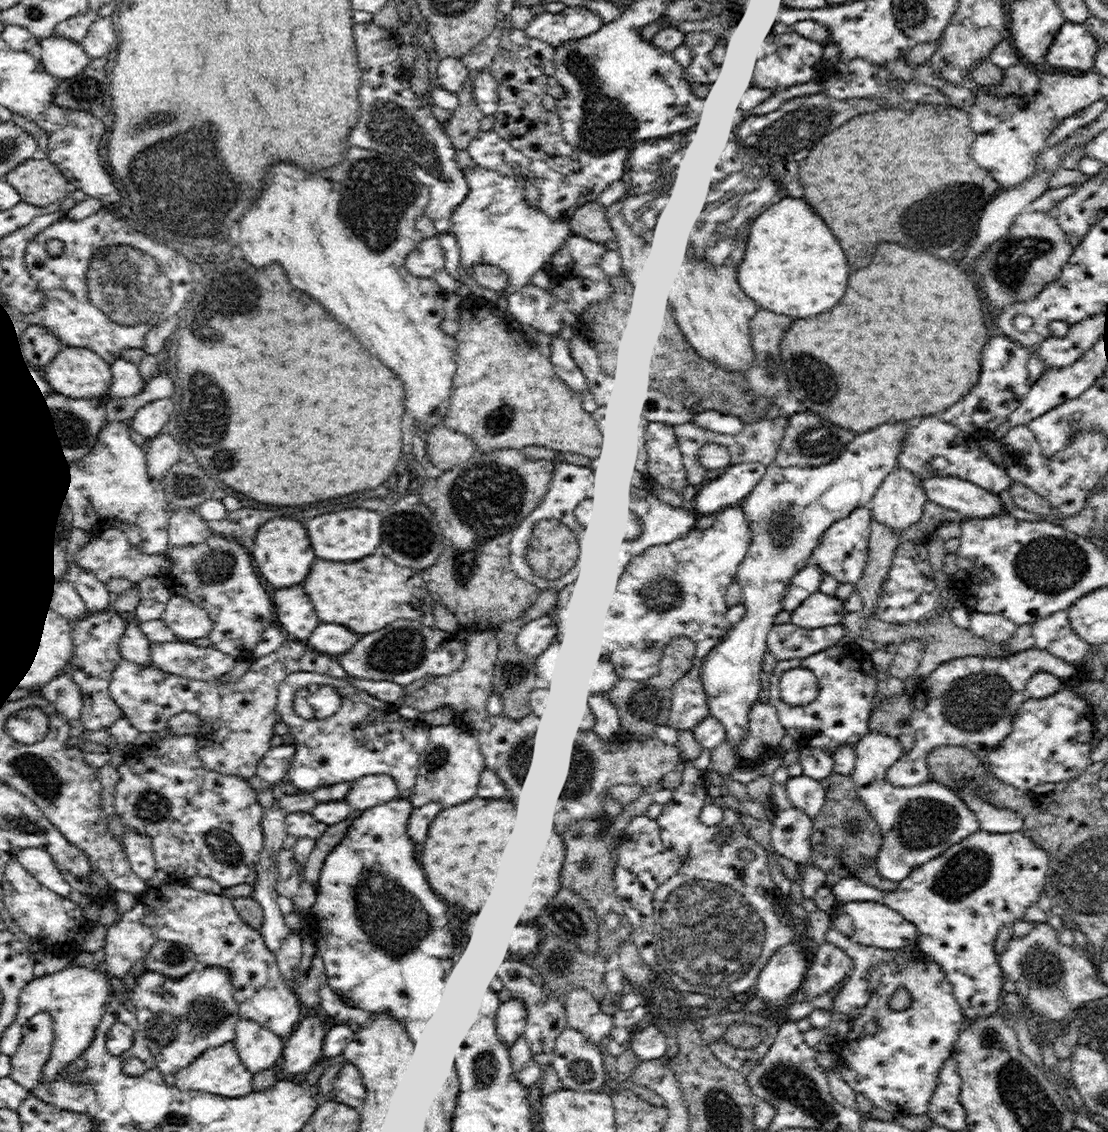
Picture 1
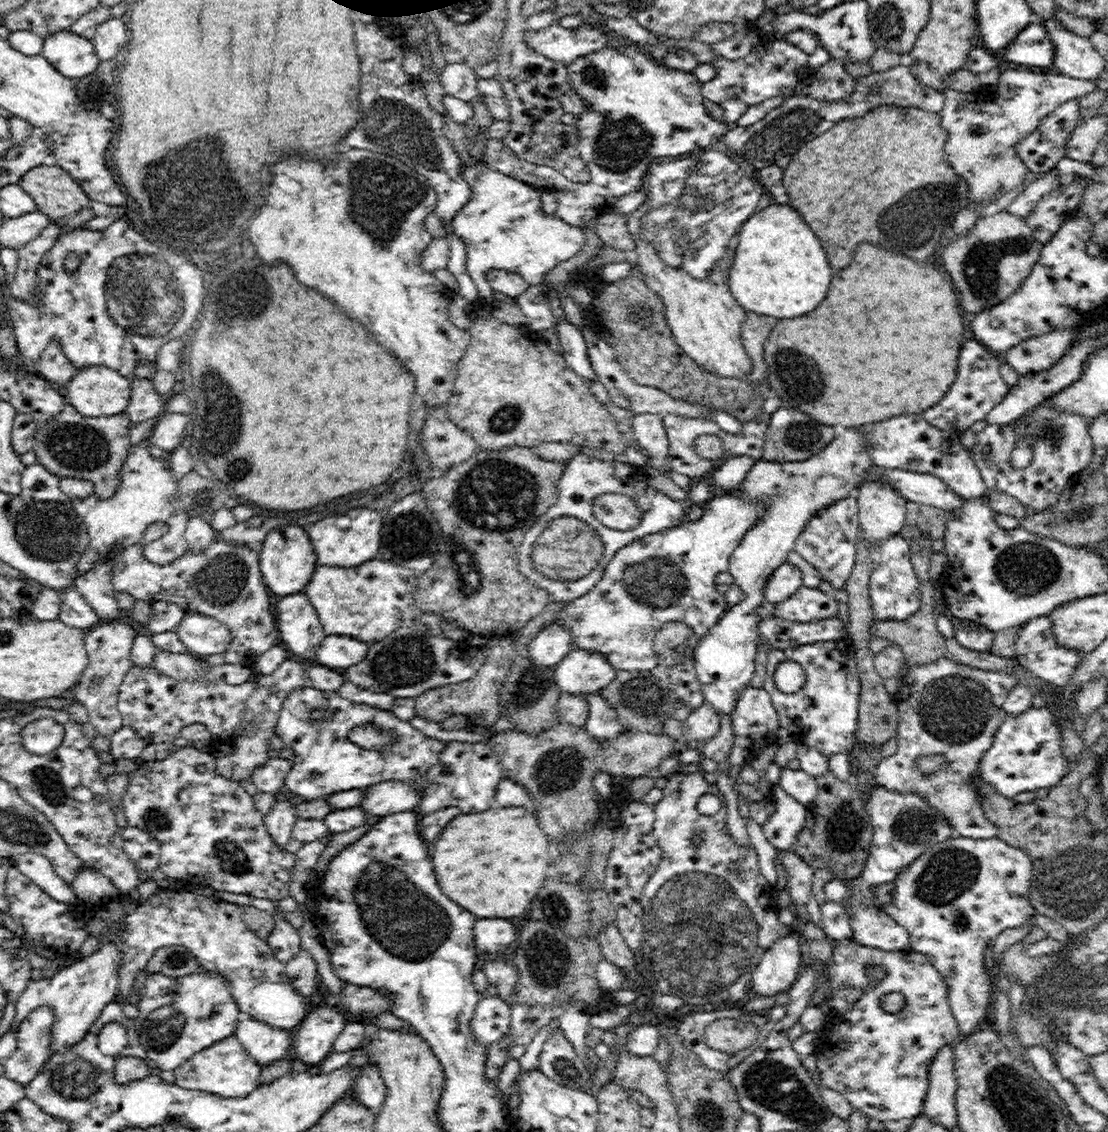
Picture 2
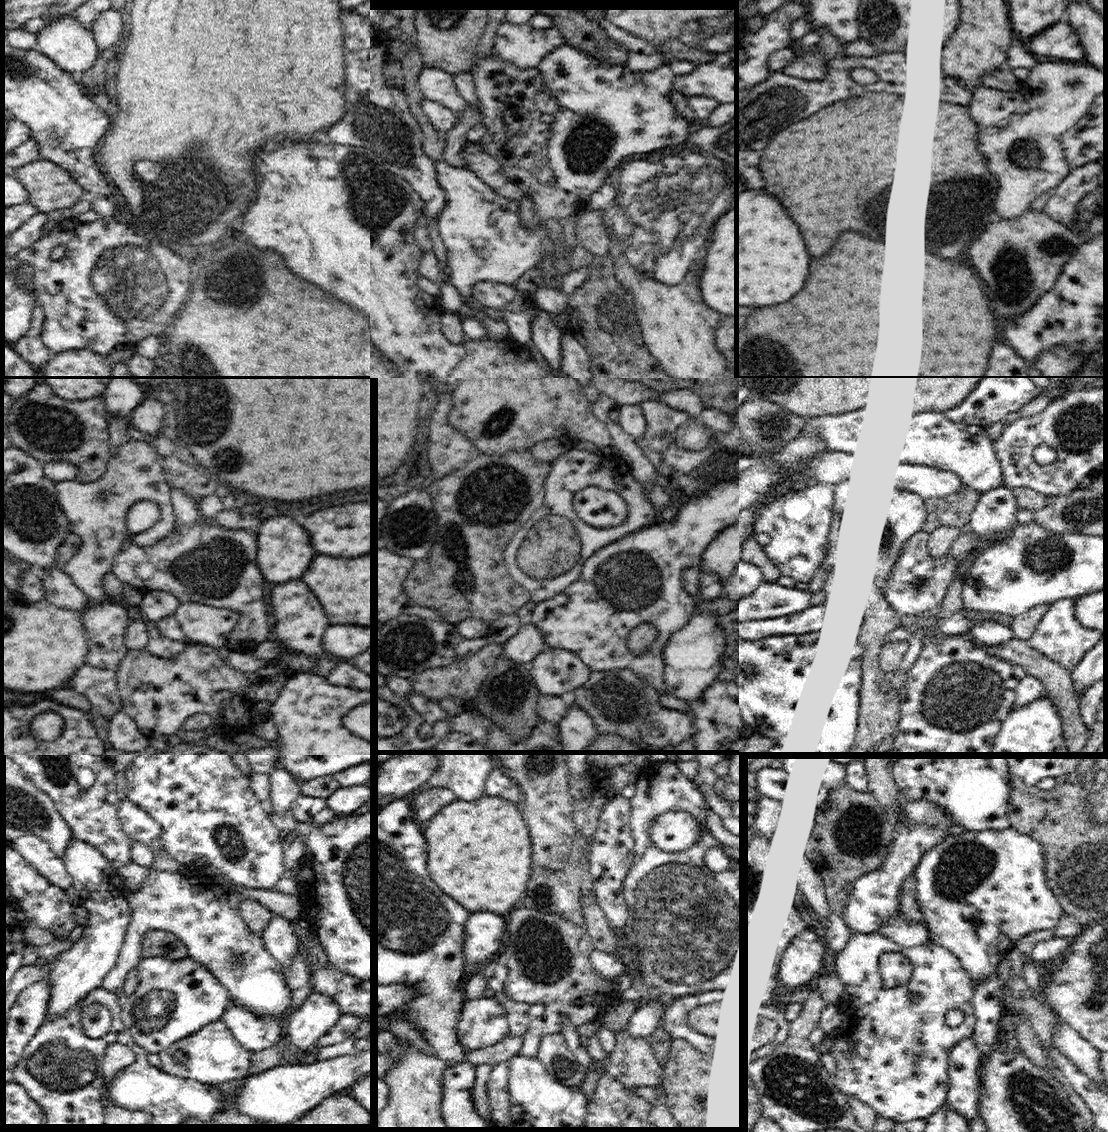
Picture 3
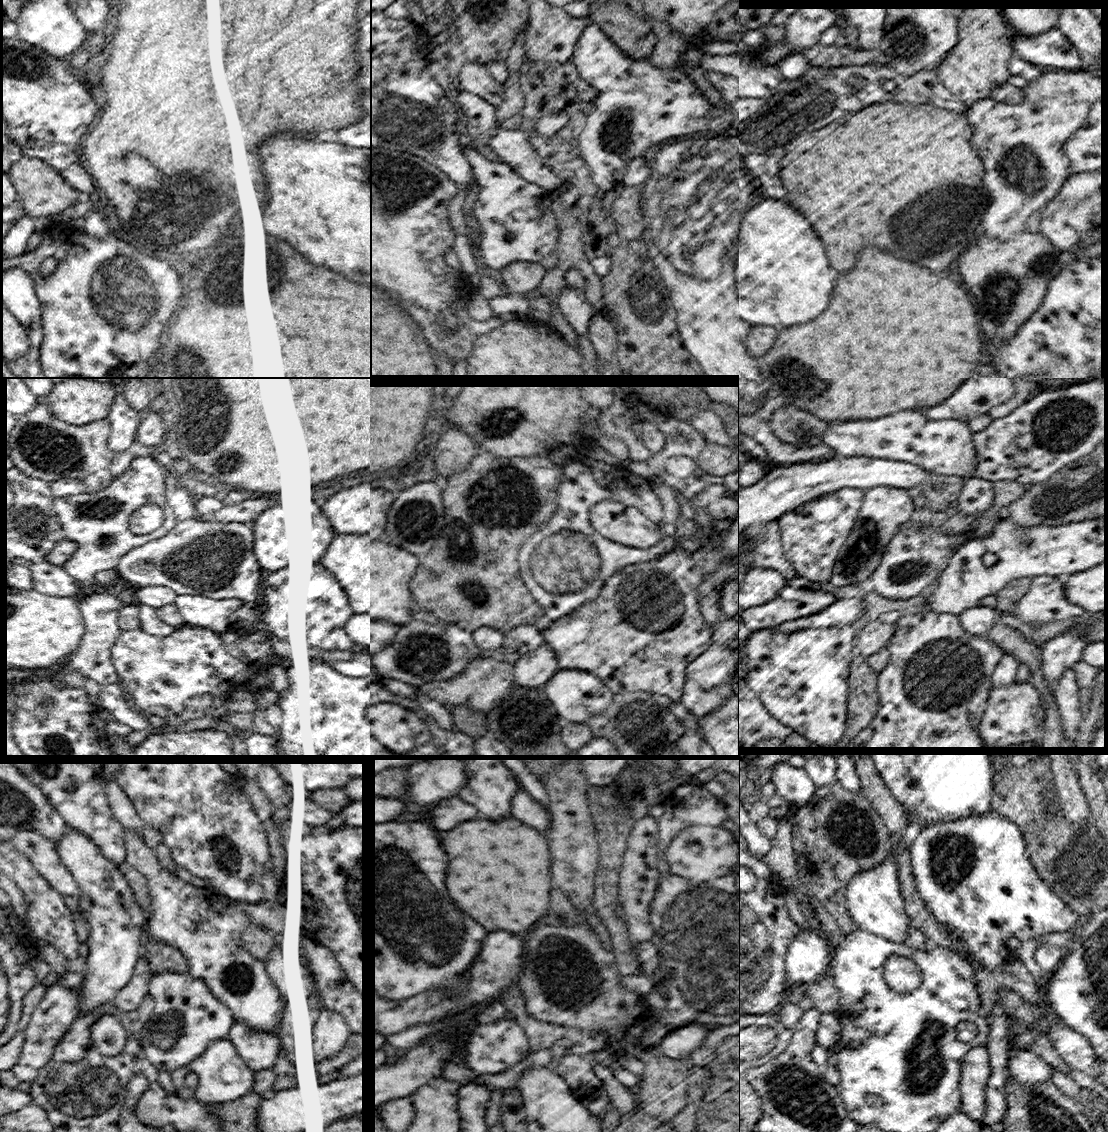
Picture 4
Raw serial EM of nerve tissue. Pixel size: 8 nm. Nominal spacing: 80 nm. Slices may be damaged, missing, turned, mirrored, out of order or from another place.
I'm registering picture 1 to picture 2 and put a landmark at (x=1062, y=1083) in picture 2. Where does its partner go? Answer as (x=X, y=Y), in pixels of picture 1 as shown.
(x=1068, y=1080)

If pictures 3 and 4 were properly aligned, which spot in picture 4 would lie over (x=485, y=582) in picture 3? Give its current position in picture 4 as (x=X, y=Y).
(x=502, y=591)

